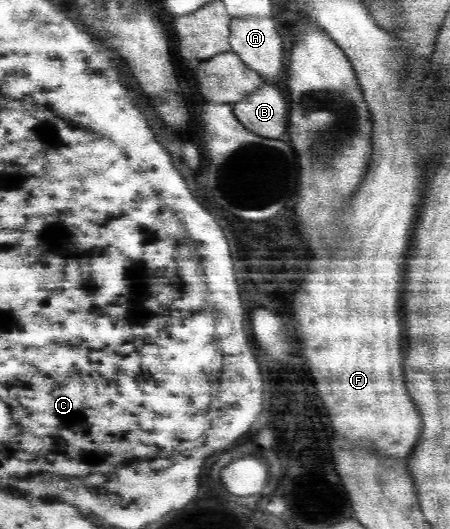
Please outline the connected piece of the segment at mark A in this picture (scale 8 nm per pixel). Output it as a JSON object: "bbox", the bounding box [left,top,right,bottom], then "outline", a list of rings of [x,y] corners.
{"bbox":[229,17,284,77],"outline":[[[236,17],[230,24],[229,44],[232,52],[236,52],[240,59],[254,71],[262,73],[262,77],[278,77],[282,73],[284,63],[284,51],[282,51],[282,40],[272,17]]]}

